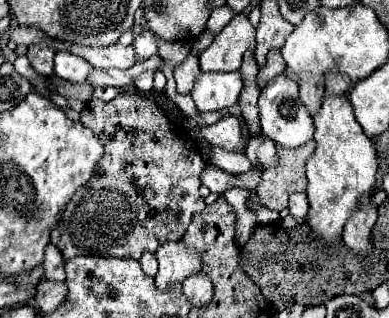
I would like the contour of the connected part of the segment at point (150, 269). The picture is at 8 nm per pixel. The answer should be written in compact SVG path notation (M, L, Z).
M143 253L141 255L141 259L139 259L139 263L141 263L141 267L143 267L143 271L147 273L147 275L155 275L157 273L157 259L155 259L155 255L153 253Z

